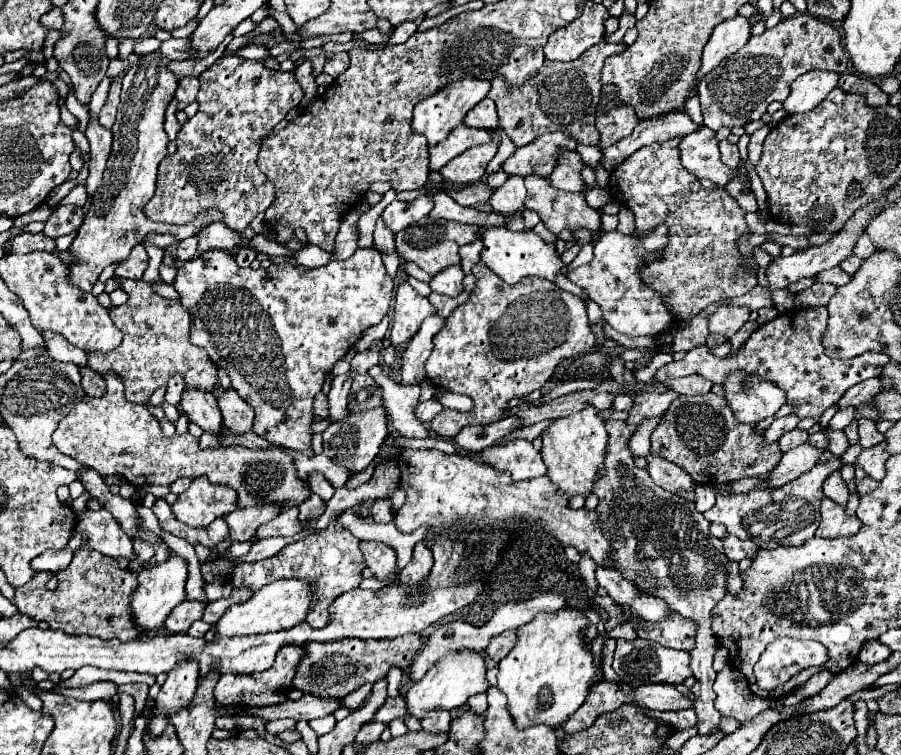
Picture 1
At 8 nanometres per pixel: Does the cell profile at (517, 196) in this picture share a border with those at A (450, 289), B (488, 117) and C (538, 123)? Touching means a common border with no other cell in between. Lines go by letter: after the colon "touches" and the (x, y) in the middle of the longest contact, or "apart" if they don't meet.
A: apart
B: apart
C: apart

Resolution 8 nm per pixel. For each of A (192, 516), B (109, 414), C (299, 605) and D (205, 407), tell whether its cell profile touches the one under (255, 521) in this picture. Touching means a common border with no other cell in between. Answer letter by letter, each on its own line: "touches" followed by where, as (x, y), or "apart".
A: touches (230, 511)
B: touches (263, 504)
C: apart
D: apart

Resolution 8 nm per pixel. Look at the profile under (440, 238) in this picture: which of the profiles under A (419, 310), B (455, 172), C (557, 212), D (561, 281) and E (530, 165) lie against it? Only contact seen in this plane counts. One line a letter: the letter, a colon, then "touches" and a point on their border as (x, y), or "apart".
A: apart
B: apart
C: apart
D: apart
E: apart

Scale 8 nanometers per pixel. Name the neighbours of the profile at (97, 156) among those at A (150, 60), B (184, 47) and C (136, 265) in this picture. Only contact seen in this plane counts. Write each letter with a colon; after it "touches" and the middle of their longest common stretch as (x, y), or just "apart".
A: touches (106, 163)
B: apart
C: apart

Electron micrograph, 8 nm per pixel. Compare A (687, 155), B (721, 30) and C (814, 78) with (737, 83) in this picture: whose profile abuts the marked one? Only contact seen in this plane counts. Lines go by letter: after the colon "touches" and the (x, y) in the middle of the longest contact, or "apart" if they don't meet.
A: touches (709, 128)
B: touches (721, 62)
C: touches (807, 72)

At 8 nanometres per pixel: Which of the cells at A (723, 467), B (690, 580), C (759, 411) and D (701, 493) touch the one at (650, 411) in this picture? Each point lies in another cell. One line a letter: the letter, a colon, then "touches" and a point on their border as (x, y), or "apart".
A: touches (668, 406)
B: touches (628, 426)
C: apart
D: apart

